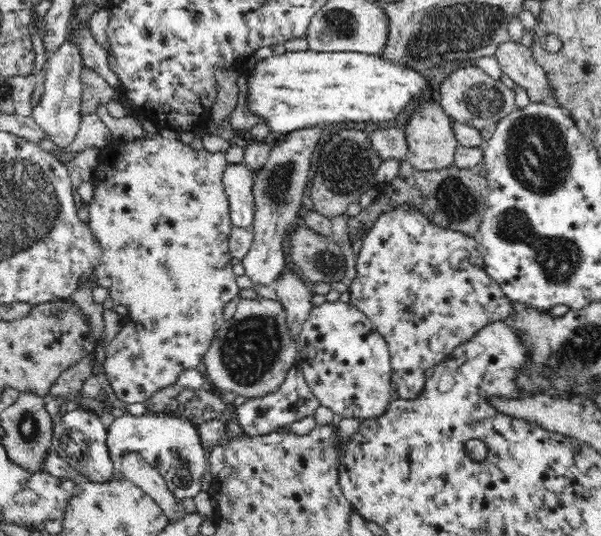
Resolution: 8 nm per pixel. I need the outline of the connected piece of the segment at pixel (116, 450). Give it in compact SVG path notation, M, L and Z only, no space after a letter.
M175 415L115 416L107 429L107 449L109 456L115 462L125 453L137 452L147 463L155 468L167 483L167 488L175 492L177 499L194 498L201 491L203 476L208 470L207 451L199 440L197 425Z

